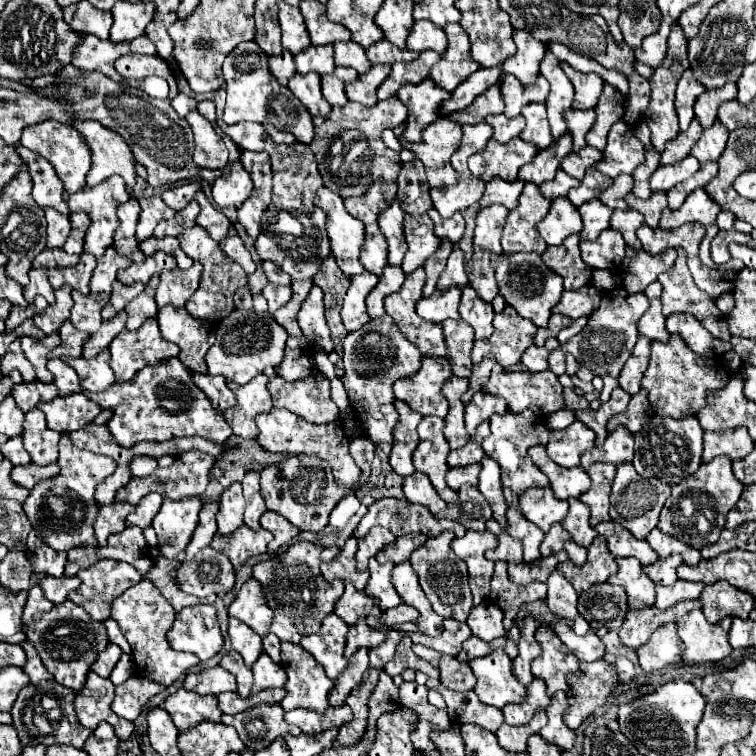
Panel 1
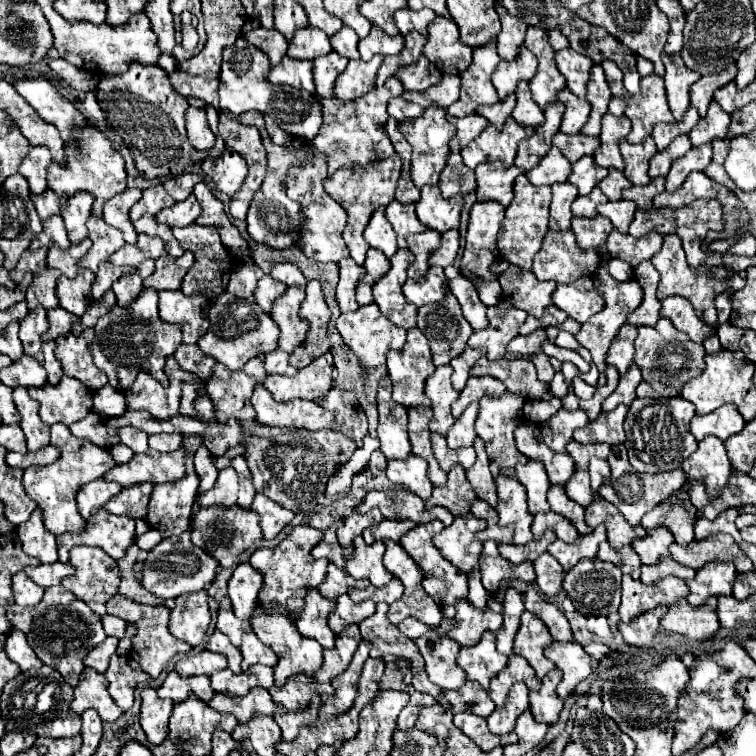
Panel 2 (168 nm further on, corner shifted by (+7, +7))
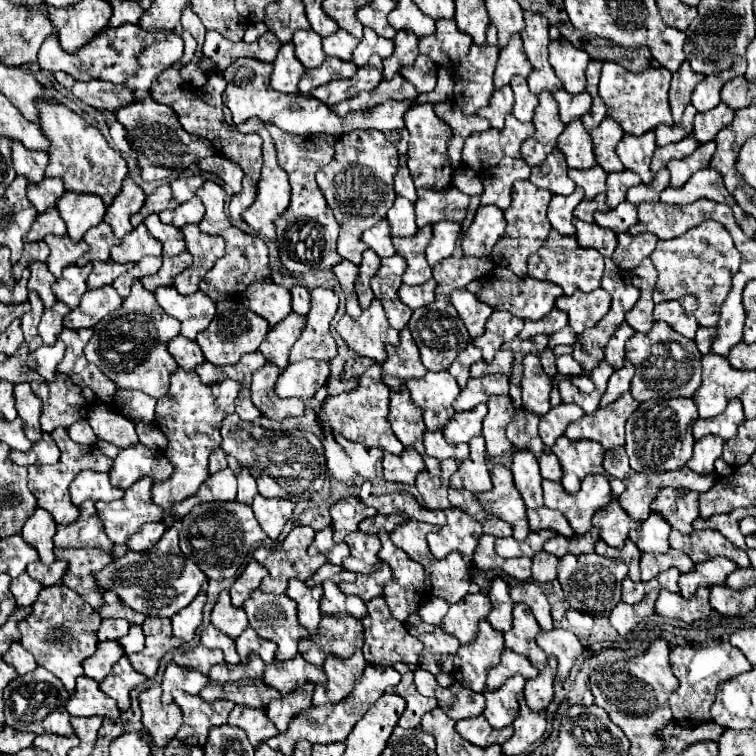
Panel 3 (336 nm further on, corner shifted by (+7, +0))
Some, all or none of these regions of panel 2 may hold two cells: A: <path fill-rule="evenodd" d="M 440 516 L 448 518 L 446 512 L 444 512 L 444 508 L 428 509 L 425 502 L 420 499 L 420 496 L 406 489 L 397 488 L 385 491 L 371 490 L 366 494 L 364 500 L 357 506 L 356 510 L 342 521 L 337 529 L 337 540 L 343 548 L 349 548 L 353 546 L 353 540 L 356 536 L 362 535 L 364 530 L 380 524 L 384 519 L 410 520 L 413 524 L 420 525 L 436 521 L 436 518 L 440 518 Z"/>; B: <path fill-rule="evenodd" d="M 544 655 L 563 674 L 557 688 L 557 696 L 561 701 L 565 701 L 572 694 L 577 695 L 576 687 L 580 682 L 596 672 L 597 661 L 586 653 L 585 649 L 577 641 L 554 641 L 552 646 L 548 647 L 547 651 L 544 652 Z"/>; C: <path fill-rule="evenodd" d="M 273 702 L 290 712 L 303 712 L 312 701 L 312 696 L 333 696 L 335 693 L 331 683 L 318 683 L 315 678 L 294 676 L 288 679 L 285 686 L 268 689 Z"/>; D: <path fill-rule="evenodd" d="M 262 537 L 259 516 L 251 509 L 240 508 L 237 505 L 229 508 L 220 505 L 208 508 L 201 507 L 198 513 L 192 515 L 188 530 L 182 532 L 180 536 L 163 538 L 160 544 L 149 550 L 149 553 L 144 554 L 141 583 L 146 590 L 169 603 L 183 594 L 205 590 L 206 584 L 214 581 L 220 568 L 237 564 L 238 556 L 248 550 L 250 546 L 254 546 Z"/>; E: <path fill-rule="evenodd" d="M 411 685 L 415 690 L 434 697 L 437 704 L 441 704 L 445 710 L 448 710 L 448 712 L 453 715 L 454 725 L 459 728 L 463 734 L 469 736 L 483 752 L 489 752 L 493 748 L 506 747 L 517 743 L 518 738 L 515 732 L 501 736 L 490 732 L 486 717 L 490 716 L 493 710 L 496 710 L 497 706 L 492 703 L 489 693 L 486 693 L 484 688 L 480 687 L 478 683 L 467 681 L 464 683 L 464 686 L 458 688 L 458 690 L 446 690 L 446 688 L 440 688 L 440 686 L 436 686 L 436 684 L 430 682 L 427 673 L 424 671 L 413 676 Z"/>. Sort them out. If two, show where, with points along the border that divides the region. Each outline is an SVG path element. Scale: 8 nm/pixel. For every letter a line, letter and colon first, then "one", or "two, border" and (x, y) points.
A: two, border (355, 511), (367, 512), (375, 508), (384, 518)
B: one
C: one
D: two, border (190, 528), (191, 541), (207, 551), (220, 567)
E: two, border (453, 715), (459, 712), (471, 712), (481, 715), (485, 719)

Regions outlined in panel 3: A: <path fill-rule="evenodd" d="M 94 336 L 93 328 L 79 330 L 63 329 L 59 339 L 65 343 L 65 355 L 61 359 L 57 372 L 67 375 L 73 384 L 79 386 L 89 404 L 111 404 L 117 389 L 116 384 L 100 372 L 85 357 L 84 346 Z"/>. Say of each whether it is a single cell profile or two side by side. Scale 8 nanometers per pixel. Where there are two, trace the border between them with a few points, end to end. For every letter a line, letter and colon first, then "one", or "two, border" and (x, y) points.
A: one

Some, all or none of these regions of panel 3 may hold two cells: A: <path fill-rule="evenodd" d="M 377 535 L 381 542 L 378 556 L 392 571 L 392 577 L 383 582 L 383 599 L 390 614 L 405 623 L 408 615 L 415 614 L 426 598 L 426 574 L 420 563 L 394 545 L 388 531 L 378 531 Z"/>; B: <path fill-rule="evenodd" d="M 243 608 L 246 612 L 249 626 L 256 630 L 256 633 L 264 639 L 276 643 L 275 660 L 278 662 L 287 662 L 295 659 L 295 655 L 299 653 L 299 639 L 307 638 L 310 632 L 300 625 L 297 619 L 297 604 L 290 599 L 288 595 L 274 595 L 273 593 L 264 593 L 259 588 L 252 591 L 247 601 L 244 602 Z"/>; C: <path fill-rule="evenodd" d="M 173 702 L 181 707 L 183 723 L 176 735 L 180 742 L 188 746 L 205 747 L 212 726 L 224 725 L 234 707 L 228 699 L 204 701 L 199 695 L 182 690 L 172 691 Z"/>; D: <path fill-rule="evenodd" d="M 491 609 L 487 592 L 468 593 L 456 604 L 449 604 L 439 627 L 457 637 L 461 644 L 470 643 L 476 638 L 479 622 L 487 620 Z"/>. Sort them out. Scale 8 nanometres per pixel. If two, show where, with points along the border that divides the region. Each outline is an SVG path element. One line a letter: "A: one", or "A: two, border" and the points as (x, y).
A: one
B: one
C: one
D: one

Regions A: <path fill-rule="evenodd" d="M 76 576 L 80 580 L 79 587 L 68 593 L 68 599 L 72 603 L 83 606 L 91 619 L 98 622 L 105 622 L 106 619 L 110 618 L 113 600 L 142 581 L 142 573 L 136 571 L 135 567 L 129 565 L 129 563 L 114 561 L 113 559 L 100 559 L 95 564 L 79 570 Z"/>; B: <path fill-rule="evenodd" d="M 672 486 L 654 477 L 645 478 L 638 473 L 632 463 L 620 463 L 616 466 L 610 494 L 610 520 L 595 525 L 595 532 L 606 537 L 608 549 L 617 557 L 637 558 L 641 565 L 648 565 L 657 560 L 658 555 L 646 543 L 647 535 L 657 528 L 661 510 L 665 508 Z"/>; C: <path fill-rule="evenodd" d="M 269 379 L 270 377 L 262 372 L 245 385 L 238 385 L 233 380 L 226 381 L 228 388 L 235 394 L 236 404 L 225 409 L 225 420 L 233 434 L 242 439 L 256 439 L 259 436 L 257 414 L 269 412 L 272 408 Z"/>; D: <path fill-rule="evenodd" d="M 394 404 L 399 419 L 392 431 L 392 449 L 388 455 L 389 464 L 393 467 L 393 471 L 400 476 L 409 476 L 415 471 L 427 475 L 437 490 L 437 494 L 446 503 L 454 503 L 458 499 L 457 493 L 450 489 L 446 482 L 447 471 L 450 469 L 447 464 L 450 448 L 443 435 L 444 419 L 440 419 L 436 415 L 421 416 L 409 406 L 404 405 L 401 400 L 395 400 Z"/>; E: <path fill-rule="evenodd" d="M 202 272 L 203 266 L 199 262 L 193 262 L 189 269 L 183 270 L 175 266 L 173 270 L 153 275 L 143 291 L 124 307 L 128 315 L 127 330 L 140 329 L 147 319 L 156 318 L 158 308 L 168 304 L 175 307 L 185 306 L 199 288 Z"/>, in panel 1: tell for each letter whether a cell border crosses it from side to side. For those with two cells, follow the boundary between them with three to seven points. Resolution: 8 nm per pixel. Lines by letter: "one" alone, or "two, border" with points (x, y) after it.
A: one
B: two, border (610, 520), (617, 520), (636, 536), (645, 539)
C: one
D: two, border (424, 416), (416, 427), (419, 439), (411, 455), (411, 462), (416, 470)
E: two, border (160, 274), (154, 290), (154, 301), (157, 308)

